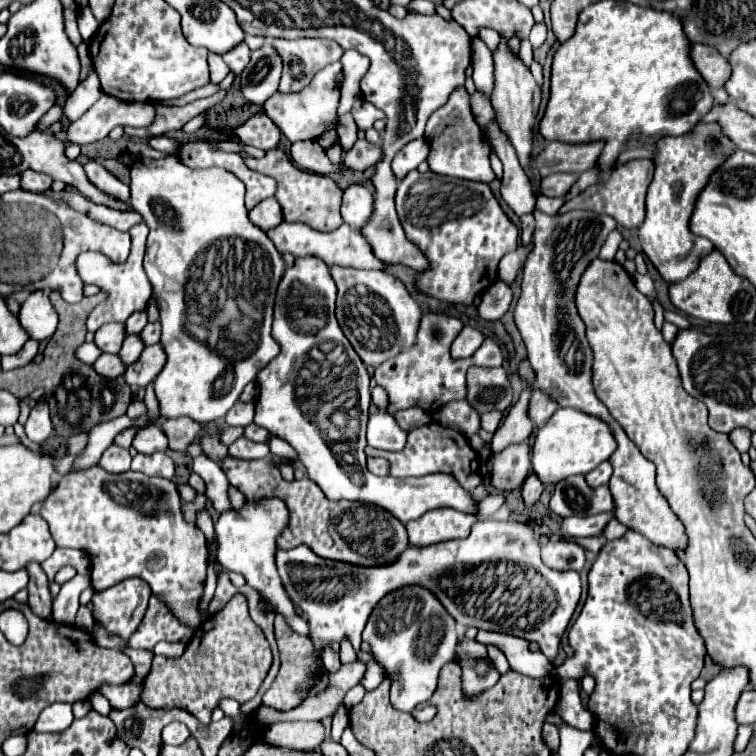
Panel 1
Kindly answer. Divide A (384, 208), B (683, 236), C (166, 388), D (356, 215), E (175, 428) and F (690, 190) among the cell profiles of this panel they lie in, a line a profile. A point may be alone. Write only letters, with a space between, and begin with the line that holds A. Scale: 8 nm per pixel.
A
B F
C
D
E

